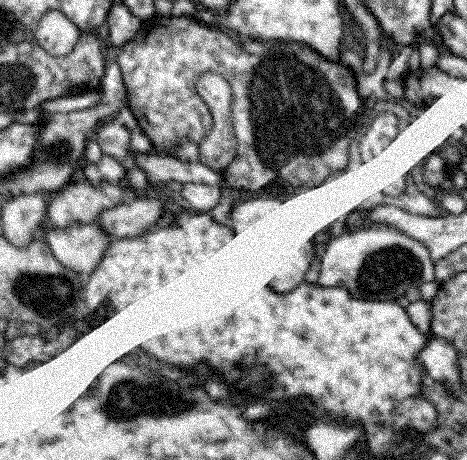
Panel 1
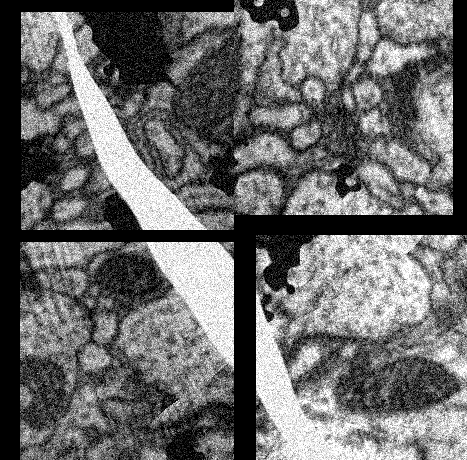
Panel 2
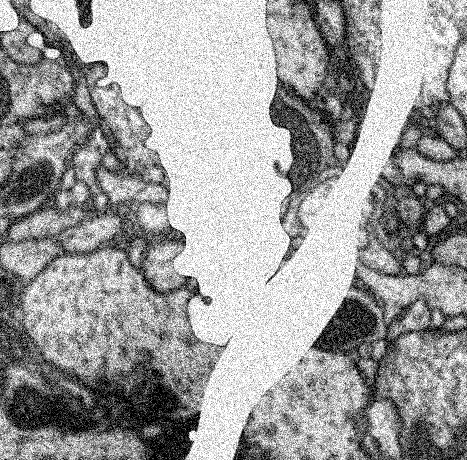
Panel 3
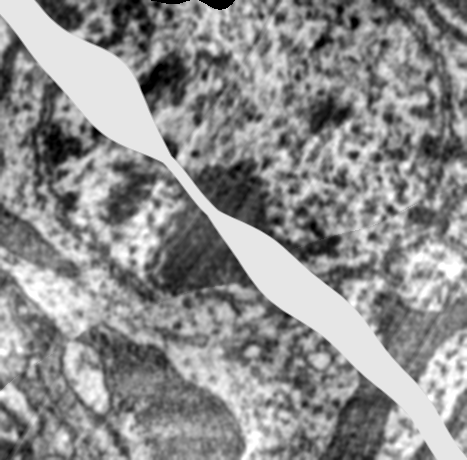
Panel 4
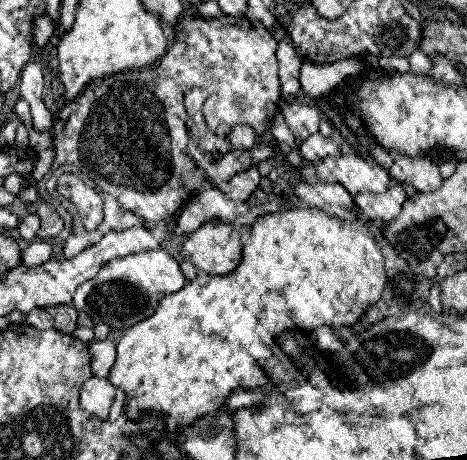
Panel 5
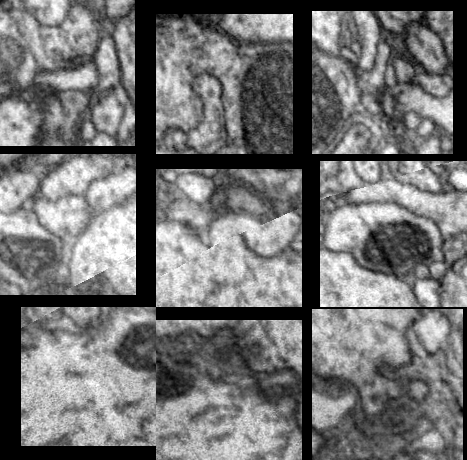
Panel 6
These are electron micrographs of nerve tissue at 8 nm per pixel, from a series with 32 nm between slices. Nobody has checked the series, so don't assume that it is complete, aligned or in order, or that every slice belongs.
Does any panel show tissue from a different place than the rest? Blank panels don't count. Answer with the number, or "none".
4

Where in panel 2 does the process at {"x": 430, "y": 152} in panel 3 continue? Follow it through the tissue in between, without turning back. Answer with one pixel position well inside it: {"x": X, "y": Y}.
{"x": 46, "y": 96}

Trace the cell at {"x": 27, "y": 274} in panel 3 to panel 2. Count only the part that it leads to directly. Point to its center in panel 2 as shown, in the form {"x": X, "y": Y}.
{"x": 443, "y": 240}

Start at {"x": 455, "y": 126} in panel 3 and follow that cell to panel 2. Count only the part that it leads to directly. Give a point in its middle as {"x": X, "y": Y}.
{"x": 83, "y": 48}

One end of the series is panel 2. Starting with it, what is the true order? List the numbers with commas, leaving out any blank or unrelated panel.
2, 5, 6, 1, 3

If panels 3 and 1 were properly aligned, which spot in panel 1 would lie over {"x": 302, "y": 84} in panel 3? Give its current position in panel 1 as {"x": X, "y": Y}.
{"x": 318, "y": 41}

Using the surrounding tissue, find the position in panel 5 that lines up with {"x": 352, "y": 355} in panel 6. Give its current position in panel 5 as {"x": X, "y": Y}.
{"x": 178, "y": 405}

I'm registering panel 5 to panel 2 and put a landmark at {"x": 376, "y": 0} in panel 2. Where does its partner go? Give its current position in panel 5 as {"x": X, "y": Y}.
{"x": 289, "y": 27}

